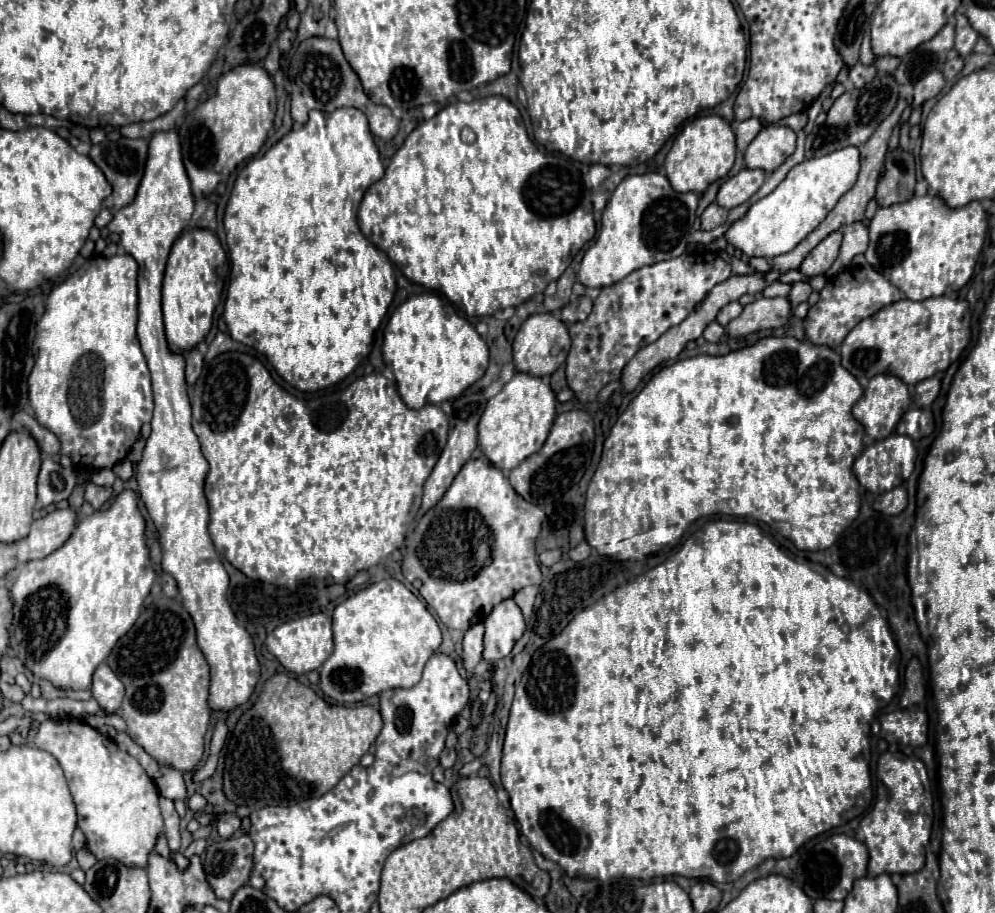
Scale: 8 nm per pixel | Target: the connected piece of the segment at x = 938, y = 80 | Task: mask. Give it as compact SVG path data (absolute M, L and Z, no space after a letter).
M931 71L927 77L919 79L915 83L915 93L913 93L913 107L919 107L927 99L935 97L941 89L945 87L945 77L941 71Z

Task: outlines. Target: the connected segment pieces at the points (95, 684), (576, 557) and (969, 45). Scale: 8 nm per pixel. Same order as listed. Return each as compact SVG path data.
M101 663L95 669L93 681L91 681L91 693L93 693L93 699L99 703L99 707L105 713L115 713L121 707L125 687L115 677L115 673L105 663Z
M581 541L577 547L573 547L573 549L569 551L569 557L571 557L573 561L583 561L583 559L589 557L589 553L591 553L589 543L587 543L587 541Z
M961 11L955 15L955 19L957 19L957 25L955 25L955 51L957 51L961 57L967 57L967 55L973 51L979 35L977 35L977 31L969 25L967 17L965 17Z

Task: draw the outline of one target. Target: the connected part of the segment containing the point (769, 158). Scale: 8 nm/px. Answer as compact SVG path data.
M763 125L759 135L745 151L745 163L749 169L777 169L785 157L795 151L795 131L785 125Z

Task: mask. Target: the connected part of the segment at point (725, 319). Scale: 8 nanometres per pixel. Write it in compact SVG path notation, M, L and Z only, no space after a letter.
M733 301L733 303L727 303L721 311L719 311L719 315L717 315L717 323L721 323L723 327L731 321L731 319L735 319L739 313L741 313L741 305L737 303L737 301Z

